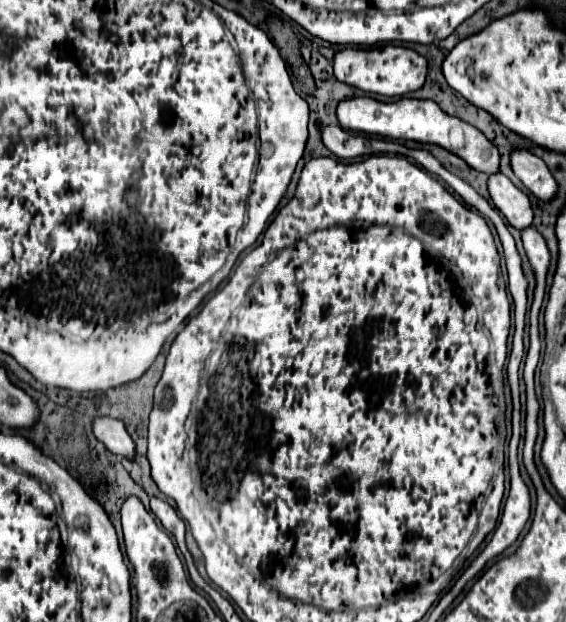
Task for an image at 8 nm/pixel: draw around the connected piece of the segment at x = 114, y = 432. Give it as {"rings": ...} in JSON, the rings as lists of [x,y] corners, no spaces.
{"rings":[[[98,417],[92,421],[92,429],[98,441],[102,441],[106,449],[110,449],[114,455],[126,457],[130,461],[136,459],[136,443],[126,431],[122,421],[110,417]]]}

